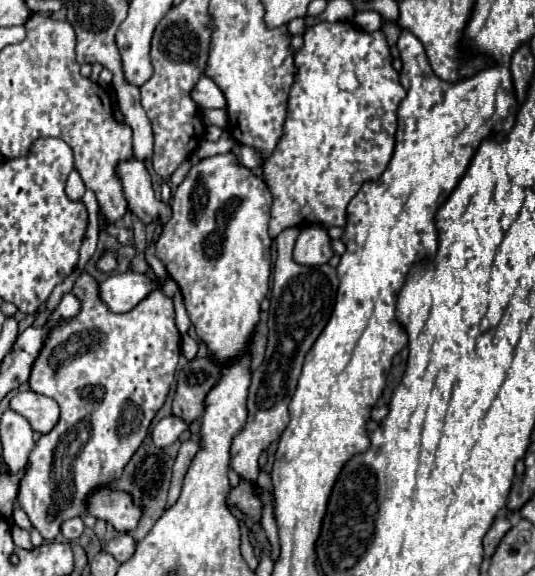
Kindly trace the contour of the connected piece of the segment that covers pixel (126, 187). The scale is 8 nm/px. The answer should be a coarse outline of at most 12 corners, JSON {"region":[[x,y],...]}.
{"region":[[136,156],[116,174],[128,208],[144,222],[162,222],[170,206],[154,198],[150,174]]}

